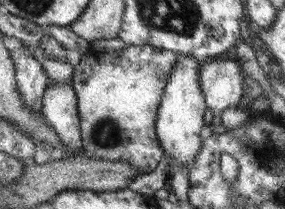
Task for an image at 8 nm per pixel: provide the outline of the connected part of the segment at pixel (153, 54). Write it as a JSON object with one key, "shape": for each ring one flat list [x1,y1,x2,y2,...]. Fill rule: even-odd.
{"shape":[[126,45,121,51,110,52,90,50,79,56,74,65,74,78,70,83,73,88,78,88,77,108,82,108,81,140,86,140,86,152,82,154,97,160,124,161,141,174,154,172,165,154,158,138,157,112,166,83,180,58,171,50,150,45]]}

